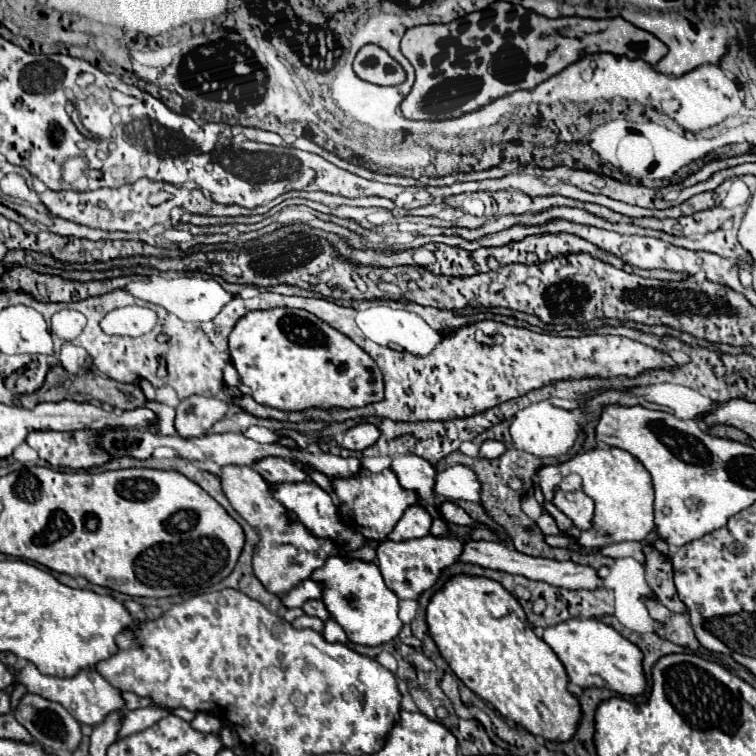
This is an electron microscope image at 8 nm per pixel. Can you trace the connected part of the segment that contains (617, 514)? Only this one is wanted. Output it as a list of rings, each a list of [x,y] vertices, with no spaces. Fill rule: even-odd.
[[[594,448],[590,452],[576,454],[572,460],[548,466],[538,472],[538,484],[558,484],[562,476],[578,474],[582,478],[582,490],[594,500],[594,526],[588,532],[582,532],[578,544],[584,548],[598,548],[624,540],[642,542],[654,528],[654,490],[648,470],[626,450],[620,448]]]

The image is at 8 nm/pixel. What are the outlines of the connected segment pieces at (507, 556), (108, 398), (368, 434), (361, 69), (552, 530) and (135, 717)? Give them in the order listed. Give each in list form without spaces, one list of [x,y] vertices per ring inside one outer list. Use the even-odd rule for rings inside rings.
[[[478,540],[464,542],[462,562],[478,564],[482,568],[500,570],[500,572],[508,572],[508,574],[518,574],[518,576],[524,576],[528,580],[542,580],[542,582],[548,582],[552,586],[562,586],[562,588],[568,588],[568,590],[578,590],[578,588],[596,590],[596,588],[602,586],[602,578],[598,578],[596,570],[590,568],[590,566],[580,566],[576,562],[558,562],[558,560],[550,560],[550,558],[528,556],[528,554],[522,554],[514,548],[508,548],[508,546],[502,546],[502,544],[496,544],[496,542],[478,542]]]
[[[54,366],[48,376],[44,386],[34,392],[34,394],[24,394],[20,398],[20,404],[24,408],[34,408],[40,402],[62,402],[62,400],[74,400],[74,402],[100,402],[100,404],[108,404],[112,408],[120,408],[120,410],[132,410],[132,408],[142,408],[146,406],[146,396],[144,392],[134,386],[134,384],[120,384],[116,380],[110,378],[102,378],[94,372],[88,372],[86,376],[70,376],[62,366]]]
[[[358,424],[344,434],[340,446],[346,450],[364,450],[364,448],[370,448],[378,440],[378,436],[380,436],[380,432],[376,426]]]
[[[366,44],[358,50],[354,72],[358,78],[380,86],[400,86],[406,80],[404,68],[376,44]]]
[[[543,509],[536,524],[540,528],[543,535],[557,535],[559,533],[555,520],[545,509]]]
[[[148,706],[148,708],[138,708],[138,710],[132,710],[132,712],[126,712],[126,718],[122,720],[122,726],[118,730],[118,738],[122,740],[126,736],[142,732],[148,726],[156,724],[164,716],[168,716],[168,712],[162,710],[162,708],[156,708],[156,706]]]

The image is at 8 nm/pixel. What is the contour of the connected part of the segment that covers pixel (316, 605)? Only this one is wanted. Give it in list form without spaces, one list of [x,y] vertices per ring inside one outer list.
[[[306,600],[306,604],[302,606],[302,610],[304,610],[308,616],[316,616],[316,618],[320,618],[322,622],[330,620],[330,612],[326,610],[326,606],[324,606],[322,600]]]

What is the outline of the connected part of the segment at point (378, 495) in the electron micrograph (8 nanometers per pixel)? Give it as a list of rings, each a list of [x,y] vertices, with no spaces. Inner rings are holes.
[[[390,468],[382,470],[380,474],[372,474],[368,470],[362,470],[360,476],[348,478],[348,480],[332,480],[334,494],[340,500],[340,512],[342,516],[368,540],[386,540],[386,536],[394,530],[396,522],[402,518],[406,508],[416,504],[416,494],[410,490],[404,490],[394,472]]]

